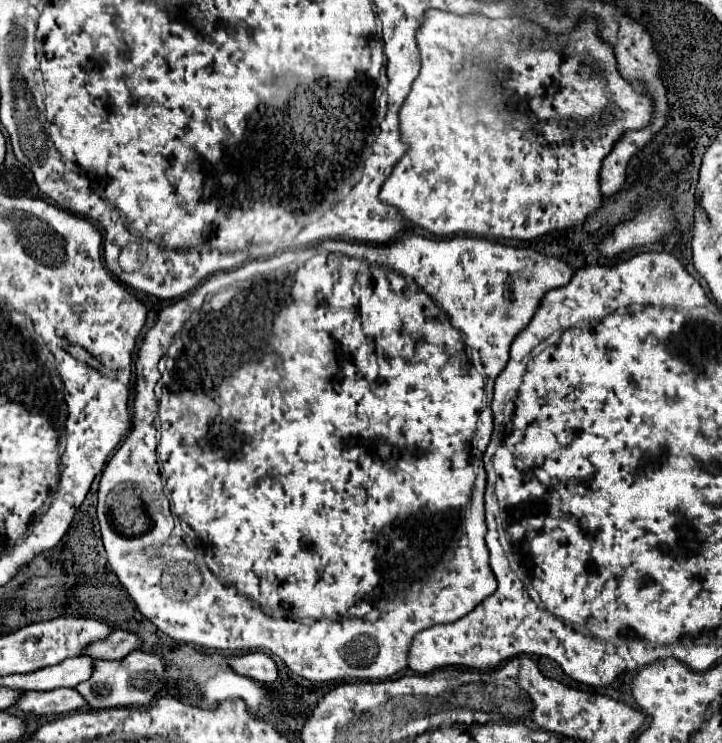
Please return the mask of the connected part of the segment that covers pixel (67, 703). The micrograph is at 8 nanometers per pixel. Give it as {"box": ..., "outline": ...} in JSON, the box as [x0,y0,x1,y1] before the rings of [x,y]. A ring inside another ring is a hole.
{"box":[16,688,88,714],"outline":[[[56,688],[50,692],[26,692],[16,708],[26,714],[70,714],[82,708],[88,708],[88,702],[76,688]]]}

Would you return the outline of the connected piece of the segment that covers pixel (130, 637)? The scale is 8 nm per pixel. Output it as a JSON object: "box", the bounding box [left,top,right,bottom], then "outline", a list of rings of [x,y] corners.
{"box":[84,630,142,660],"outline":[[[114,630],[104,642],[94,642],[86,648],[84,654],[92,658],[102,658],[102,660],[120,660],[128,656],[134,650],[140,650],[142,642],[136,634],[126,632],[126,630]]]}

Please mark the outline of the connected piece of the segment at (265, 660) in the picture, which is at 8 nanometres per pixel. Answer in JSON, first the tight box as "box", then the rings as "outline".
{"box":[230,652,278,682],"outline":[[[250,652],[244,656],[234,656],[230,658],[230,666],[238,674],[254,678],[258,682],[274,682],[278,676],[276,662],[264,652]]]}

